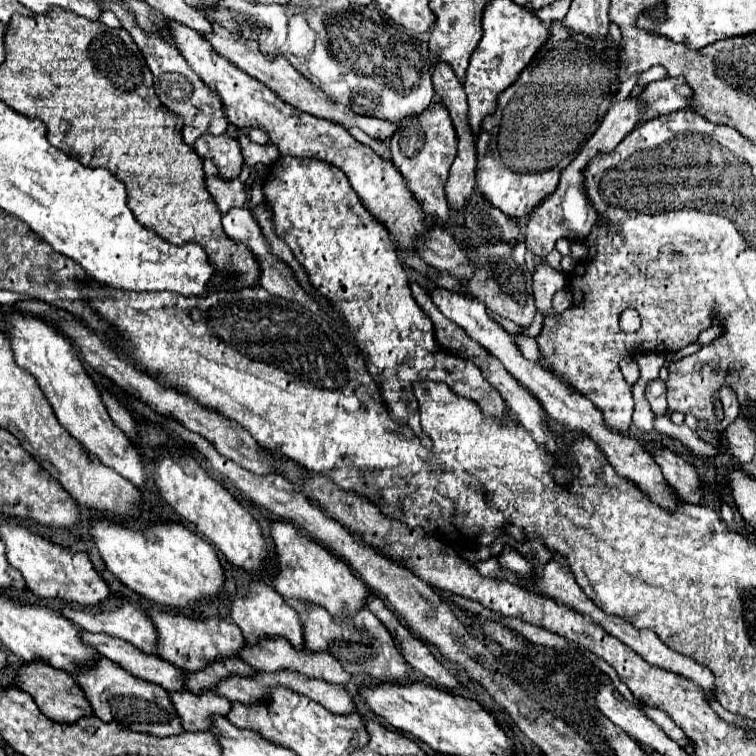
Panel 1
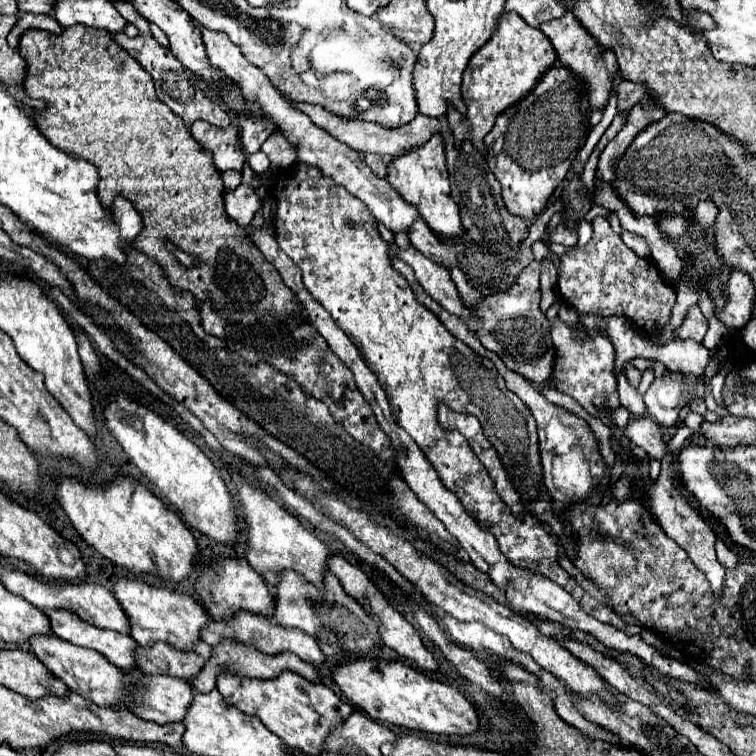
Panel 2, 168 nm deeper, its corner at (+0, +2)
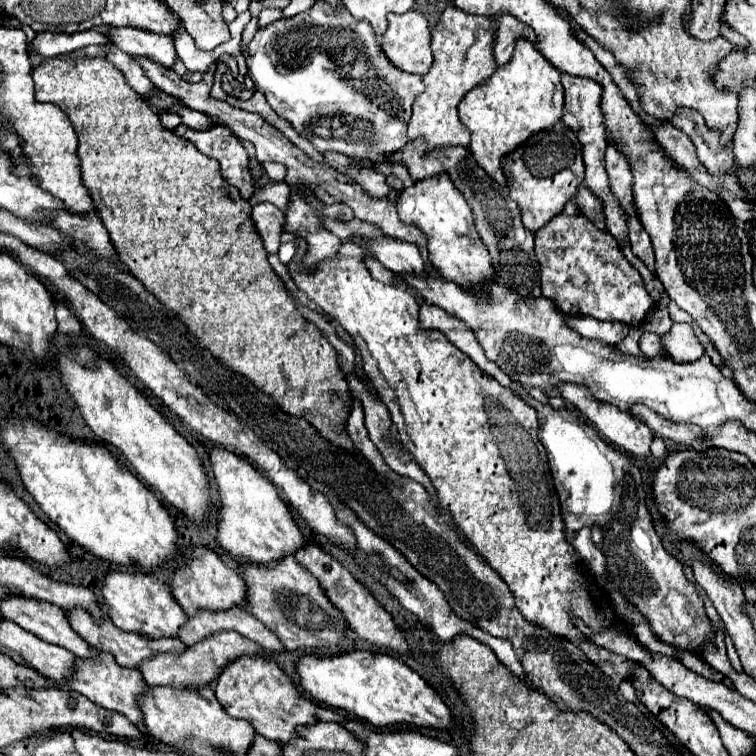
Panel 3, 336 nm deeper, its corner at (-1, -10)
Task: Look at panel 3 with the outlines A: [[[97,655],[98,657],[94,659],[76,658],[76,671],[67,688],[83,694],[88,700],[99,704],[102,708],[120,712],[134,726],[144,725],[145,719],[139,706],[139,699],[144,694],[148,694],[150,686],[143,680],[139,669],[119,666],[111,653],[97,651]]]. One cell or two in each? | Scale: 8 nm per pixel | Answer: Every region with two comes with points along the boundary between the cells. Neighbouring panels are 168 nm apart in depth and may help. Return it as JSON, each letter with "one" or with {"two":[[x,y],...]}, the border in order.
{"A":"one"}

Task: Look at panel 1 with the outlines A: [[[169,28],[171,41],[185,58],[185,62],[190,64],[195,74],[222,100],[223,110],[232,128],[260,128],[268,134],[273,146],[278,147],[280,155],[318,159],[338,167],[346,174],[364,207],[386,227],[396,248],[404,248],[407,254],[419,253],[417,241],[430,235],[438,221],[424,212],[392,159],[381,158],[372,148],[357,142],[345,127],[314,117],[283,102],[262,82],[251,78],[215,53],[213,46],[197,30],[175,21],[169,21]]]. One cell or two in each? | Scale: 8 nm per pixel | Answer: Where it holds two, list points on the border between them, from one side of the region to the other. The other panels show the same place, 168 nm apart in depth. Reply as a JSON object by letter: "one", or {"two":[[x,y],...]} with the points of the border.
{"A":"one"}

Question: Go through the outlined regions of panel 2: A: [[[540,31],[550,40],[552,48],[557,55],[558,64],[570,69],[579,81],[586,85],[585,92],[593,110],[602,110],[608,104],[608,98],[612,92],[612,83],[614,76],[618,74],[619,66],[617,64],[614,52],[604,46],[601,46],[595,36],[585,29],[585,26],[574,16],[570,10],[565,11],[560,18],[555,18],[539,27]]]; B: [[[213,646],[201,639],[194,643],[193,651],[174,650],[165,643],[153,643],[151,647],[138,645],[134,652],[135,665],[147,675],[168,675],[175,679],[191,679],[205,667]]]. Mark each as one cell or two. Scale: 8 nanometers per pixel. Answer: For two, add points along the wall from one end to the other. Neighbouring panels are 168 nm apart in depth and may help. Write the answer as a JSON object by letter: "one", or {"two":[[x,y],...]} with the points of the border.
{"A":"one","B":"one"}

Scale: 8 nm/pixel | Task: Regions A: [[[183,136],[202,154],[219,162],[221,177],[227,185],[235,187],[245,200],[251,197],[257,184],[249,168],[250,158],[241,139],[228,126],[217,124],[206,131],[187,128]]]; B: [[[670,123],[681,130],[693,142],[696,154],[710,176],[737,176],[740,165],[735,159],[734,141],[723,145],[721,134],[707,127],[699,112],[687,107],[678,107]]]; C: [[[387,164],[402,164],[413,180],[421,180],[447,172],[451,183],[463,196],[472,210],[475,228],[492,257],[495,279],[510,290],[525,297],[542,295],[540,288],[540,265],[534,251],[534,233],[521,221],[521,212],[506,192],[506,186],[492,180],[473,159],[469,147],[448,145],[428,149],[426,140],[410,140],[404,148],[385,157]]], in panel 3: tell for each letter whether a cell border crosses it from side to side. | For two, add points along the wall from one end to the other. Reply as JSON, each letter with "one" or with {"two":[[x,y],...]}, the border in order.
{"A":"one","B":"one","C":"one"}

